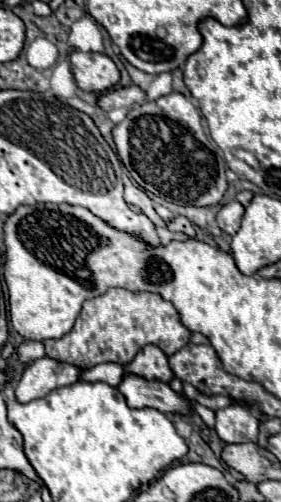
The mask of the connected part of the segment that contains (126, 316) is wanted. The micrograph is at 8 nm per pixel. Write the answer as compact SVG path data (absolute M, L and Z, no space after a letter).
M109 288L105 294L91 298L83 304L83 310L73 326L73 330L59 340L45 340L47 356L57 362L67 362L81 370L103 364L117 362L127 364L135 352L147 344L155 344L165 356L175 354L191 338L191 330L181 324L179 312L171 302L165 302L153 292L131 292L125 288Z

